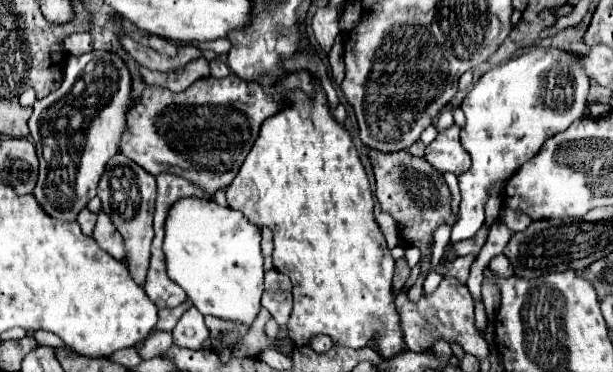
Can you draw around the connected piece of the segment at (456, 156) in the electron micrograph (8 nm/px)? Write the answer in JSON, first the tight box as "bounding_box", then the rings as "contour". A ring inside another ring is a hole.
{"bounding_box":[424,125,470,175],"contour":[[[452,125],[426,147],[424,159],[440,173],[460,175],[470,169],[470,155],[460,145],[460,127]]]}

